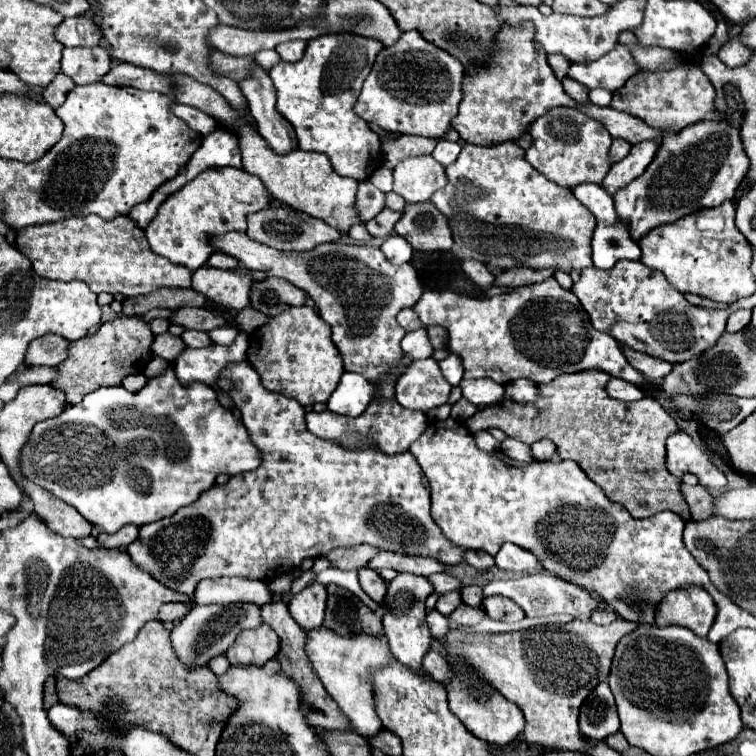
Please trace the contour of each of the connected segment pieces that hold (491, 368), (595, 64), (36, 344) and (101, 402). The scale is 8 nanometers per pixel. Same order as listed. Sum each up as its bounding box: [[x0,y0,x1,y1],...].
[[414,277,648,387],[568,45,638,91],[24,335,68,367],[24,331,260,533]]

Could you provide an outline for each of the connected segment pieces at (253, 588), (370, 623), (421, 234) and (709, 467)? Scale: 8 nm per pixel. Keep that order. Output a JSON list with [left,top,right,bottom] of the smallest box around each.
[[194,577,272,607],[324,585,382,637],[394,203,454,251],[666,431,726,489]]

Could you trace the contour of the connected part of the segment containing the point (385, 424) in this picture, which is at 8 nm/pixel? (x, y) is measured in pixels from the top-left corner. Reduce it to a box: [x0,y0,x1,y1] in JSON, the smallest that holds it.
[306,399,428,455]

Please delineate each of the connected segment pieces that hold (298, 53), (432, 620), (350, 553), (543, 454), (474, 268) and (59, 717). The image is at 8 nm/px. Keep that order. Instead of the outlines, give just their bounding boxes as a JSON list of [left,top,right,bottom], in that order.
[[276,39,306,63],[428,609,450,645],[328,545,378,571],[530,439,556,461],[462,259,492,287],[48,703,100,735]]

